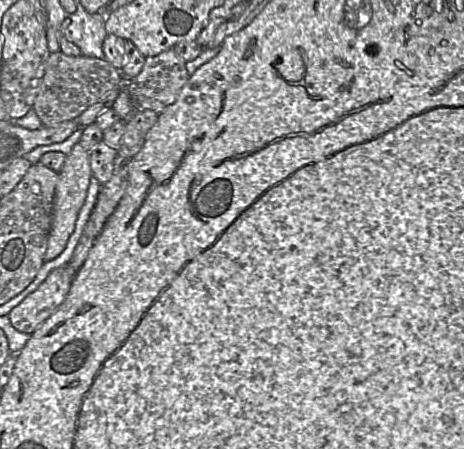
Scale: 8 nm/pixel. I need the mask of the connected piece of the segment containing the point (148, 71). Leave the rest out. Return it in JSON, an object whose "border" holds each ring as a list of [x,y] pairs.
{"border":[[[171,48],[156,56],[146,57],[140,73],[127,79],[127,84],[121,91],[129,94],[135,112],[150,110],[161,113],[175,102],[189,77],[186,62]]]}

